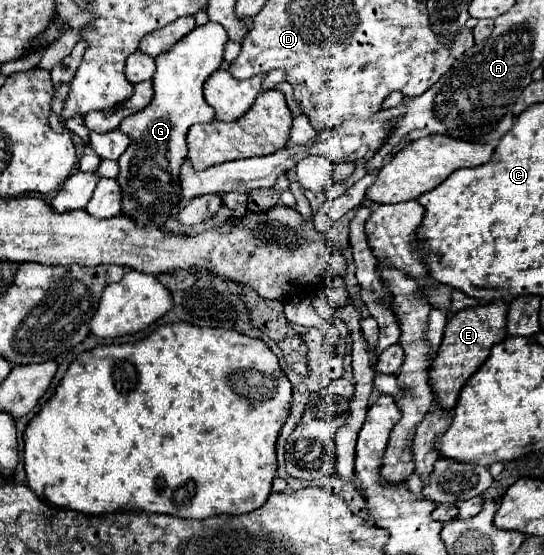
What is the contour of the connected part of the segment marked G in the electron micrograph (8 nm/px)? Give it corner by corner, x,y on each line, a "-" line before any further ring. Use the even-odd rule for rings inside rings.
206,22
204,26
196,26
192,32
188,32
184,38
180,38
170,50
162,52
156,58
156,74
152,78
154,82
154,98
152,102
142,108
140,112
124,118
120,122
120,130
126,132
132,138
132,144
128,150
120,156
120,174
118,174
118,184
122,188
122,214
130,214
138,224
148,224
156,222
158,226
164,226
166,218
178,208
180,198
180,164
186,158
186,134
188,128
196,122
210,122
214,118
214,108
208,106
202,94
202,86
208,80
212,72
216,72
224,60
224,48
228,42
228,32
224,26
218,22

